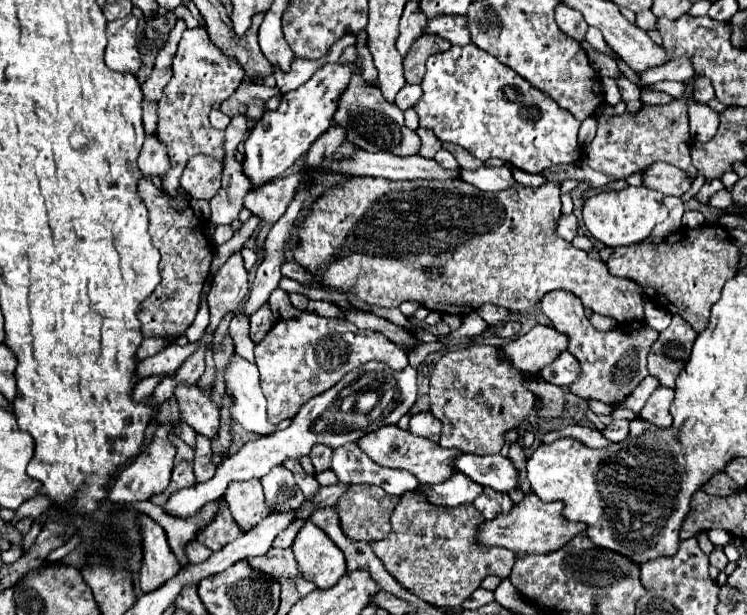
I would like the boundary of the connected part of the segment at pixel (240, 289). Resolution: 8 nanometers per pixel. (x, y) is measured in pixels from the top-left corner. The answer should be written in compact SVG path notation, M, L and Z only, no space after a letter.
M236 252L219 268L219 272L213 278L209 292L211 322L203 332L203 336L211 336L225 314L239 310L239 304L245 300L247 292L249 292L249 276L241 253Z

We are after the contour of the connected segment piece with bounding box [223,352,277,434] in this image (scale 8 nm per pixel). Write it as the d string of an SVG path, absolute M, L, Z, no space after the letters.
M237 352L225 366L225 392L231 398L231 416L249 432L271 434L277 426L267 422L267 402L259 386L259 370Z

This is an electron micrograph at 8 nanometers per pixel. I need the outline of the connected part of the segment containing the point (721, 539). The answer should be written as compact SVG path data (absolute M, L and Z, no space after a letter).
M716 529L716 531L708 531L708 538L715 546L725 546L730 542L731 534L723 529Z

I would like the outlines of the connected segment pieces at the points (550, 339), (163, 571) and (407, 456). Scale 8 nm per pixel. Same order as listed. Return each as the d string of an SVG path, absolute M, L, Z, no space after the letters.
M537 324L525 336L515 338L507 346L503 346L503 354L511 360L519 370L537 376L551 360L557 360L561 352L569 346L567 334L559 332L553 326Z
M139 514L137 524L141 530L141 550L143 550L143 560L139 566L141 590L151 592L159 588L163 580L169 580L171 576L175 576L181 564L177 556L171 552L171 546L167 542L163 528L151 516Z
M395 424L379 428L375 432L369 432L357 444L377 464L385 464L389 468L409 470L411 474L417 476L419 484L441 484L443 480L447 480L449 476L455 474L455 460L459 456L463 456L463 452L457 448L443 448L439 444L433 444L431 440L425 440L421 436L413 436L409 430L401 430Z

